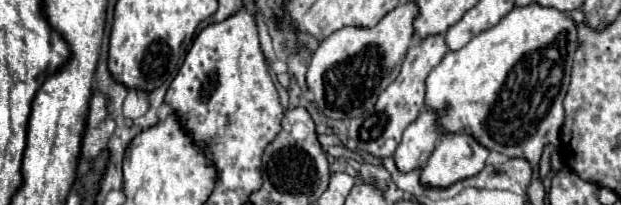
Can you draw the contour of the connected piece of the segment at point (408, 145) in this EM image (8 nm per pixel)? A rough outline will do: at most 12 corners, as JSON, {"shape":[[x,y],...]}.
{"shape":[[425,110],[393,154],[399,172],[425,166],[441,134]]}

